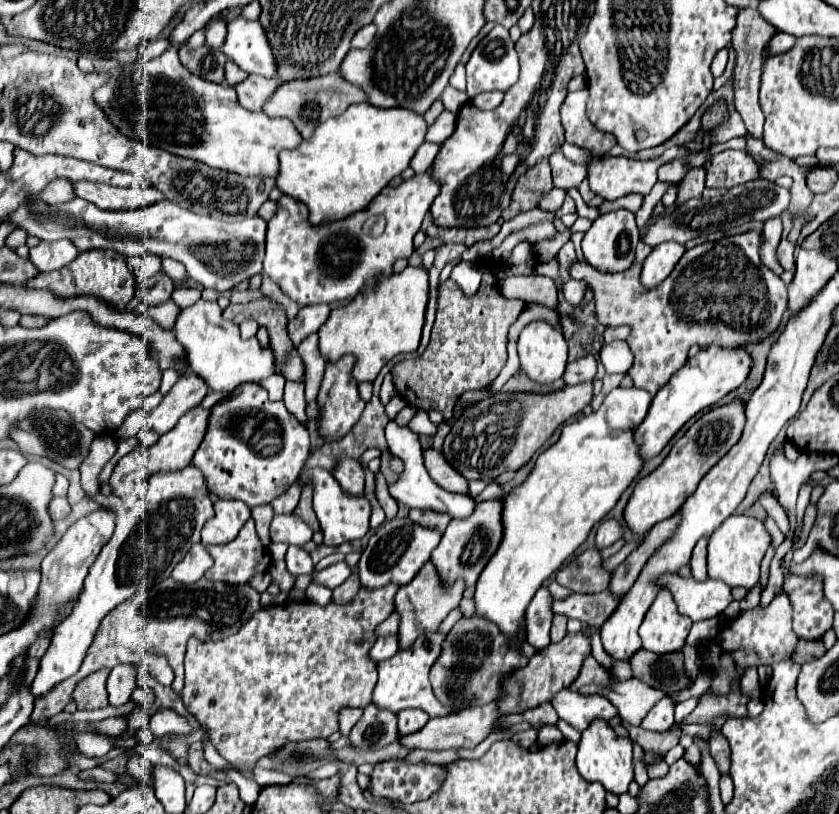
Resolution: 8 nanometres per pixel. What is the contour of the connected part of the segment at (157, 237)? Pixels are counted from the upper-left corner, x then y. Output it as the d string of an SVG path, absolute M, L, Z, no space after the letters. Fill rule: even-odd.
M74 198L58 206L44 202L20 206L6 218L6 222L14 224L20 230L26 230L28 236L36 236L42 242L66 238L78 250L100 248L114 250L124 256L144 256L148 252L158 258L172 258L182 262L190 278L194 278L202 288L216 288L218 292L232 290L242 280L262 272L266 222L260 216L230 224L210 216L194 214L168 200L138 210L104 212L100 208L94 208L90 202Z

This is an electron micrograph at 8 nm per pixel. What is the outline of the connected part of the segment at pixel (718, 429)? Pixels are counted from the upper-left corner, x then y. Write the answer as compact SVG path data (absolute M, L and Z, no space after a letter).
M732 400L730 404L712 408L704 416L700 416L690 430L676 440L672 446L668 458L646 478L642 478L636 488L632 498L628 500L628 506L624 510L626 524L632 528L634 534L644 536L654 524L674 516L684 500L694 494L698 482L706 476L706 472L722 458L728 454L730 446L738 442L742 436L746 424L746 414L744 414L744 402L742 400Z

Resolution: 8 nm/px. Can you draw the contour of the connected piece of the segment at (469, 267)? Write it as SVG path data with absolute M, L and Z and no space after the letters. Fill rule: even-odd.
M462 262L452 270L452 280L462 288L467 296L476 294L482 280L478 262Z

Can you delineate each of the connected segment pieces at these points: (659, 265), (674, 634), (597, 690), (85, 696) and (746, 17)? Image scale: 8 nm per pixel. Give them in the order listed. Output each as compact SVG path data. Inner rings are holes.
M678 242L658 244L644 262L642 276L640 276L642 284L650 286L650 288L658 286L674 270L674 266L678 264L678 260L682 258L684 252L686 252L686 248Z
M666 590L658 592L640 626L642 648L654 654L680 652L690 632L690 618L682 618Z
M636 678L626 682L614 682L610 686L588 684L588 686L582 686L578 692L584 696L600 694L608 698L616 706L618 716L632 726L638 726L646 718L650 708L664 698L664 692L650 690L648 686L642 686L642 682L638 682Z
M102 668L88 678L84 678L76 690L74 690L74 702L78 704L78 710L96 710L108 706L108 694L106 694L106 678L110 670Z
M748 6L746 10L738 12L736 28L732 30L732 48L736 52L736 68L734 68L734 108L742 116L748 136L762 138L764 114L758 106L758 88L760 88L760 74L762 74L762 48L774 36L774 26L770 26L758 12L756 6Z

